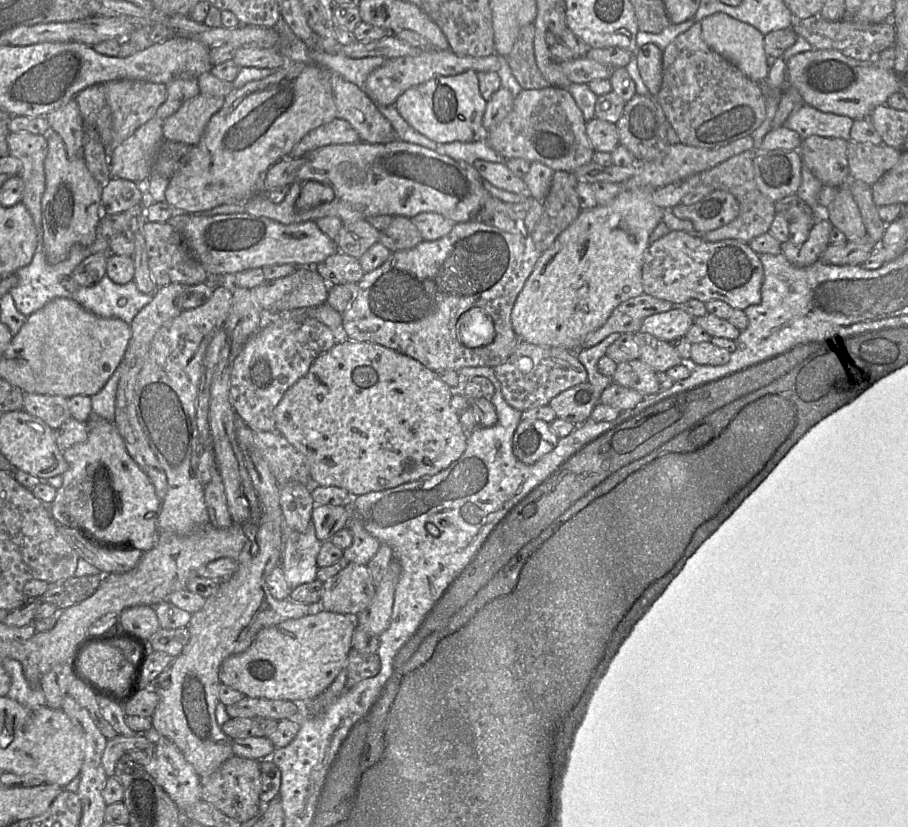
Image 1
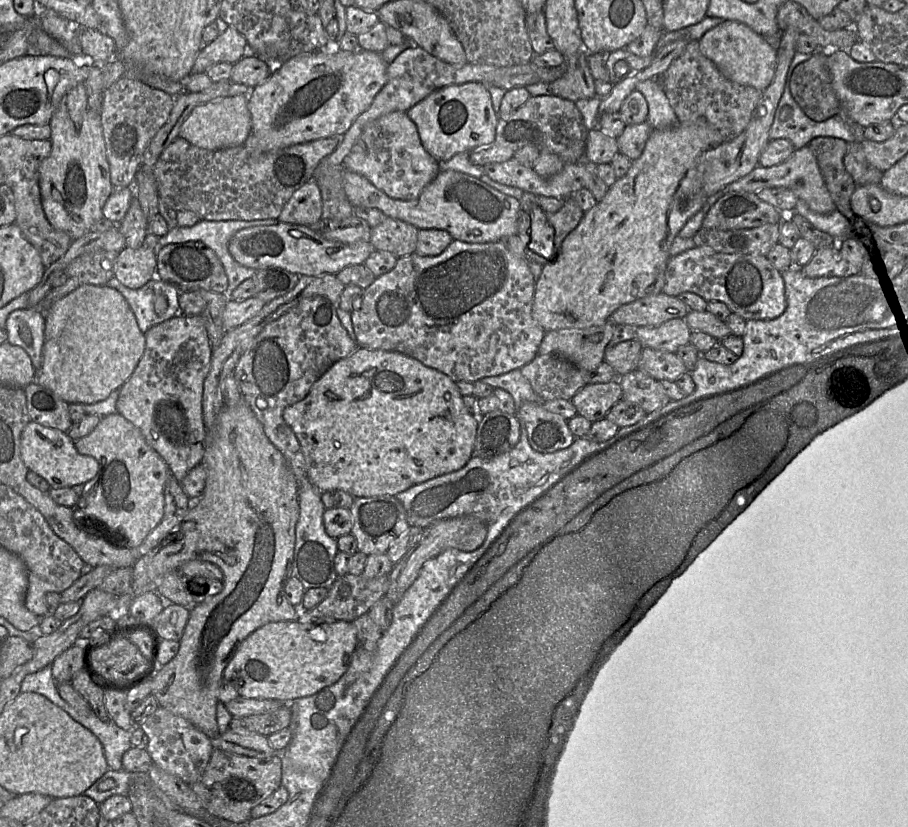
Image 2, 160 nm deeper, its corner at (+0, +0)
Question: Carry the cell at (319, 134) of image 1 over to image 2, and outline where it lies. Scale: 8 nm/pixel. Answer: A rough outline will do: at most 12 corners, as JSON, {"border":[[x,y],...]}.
{"border":[[183,138],[154,167],[159,198],[200,220],[278,219],[339,145],[266,153]]}

